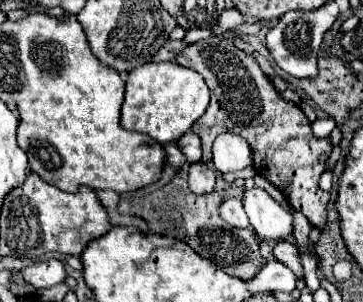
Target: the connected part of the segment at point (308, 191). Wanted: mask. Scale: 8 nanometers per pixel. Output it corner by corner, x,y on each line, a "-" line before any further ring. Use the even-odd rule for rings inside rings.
201,39
187,45
175,61
197,71
211,91
207,111
191,127
191,131
201,139
203,161
211,161
211,145
219,133
229,131
241,135
253,151
253,165
257,173
275,183
291,201
293,209
301,211
313,227
323,231
327,225
325,209
329,203
329,193
319,189
319,177
331,153
331,141
313,135
311,123
303,111
295,103
285,101
261,71
259,63
239,51
231,39

